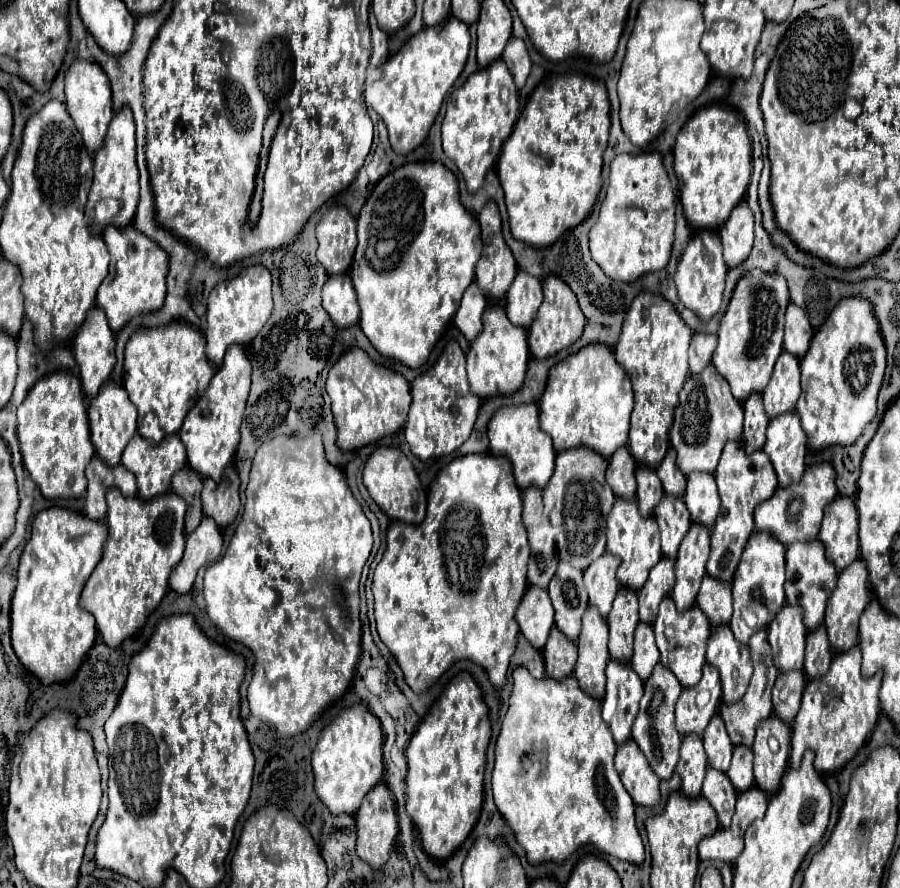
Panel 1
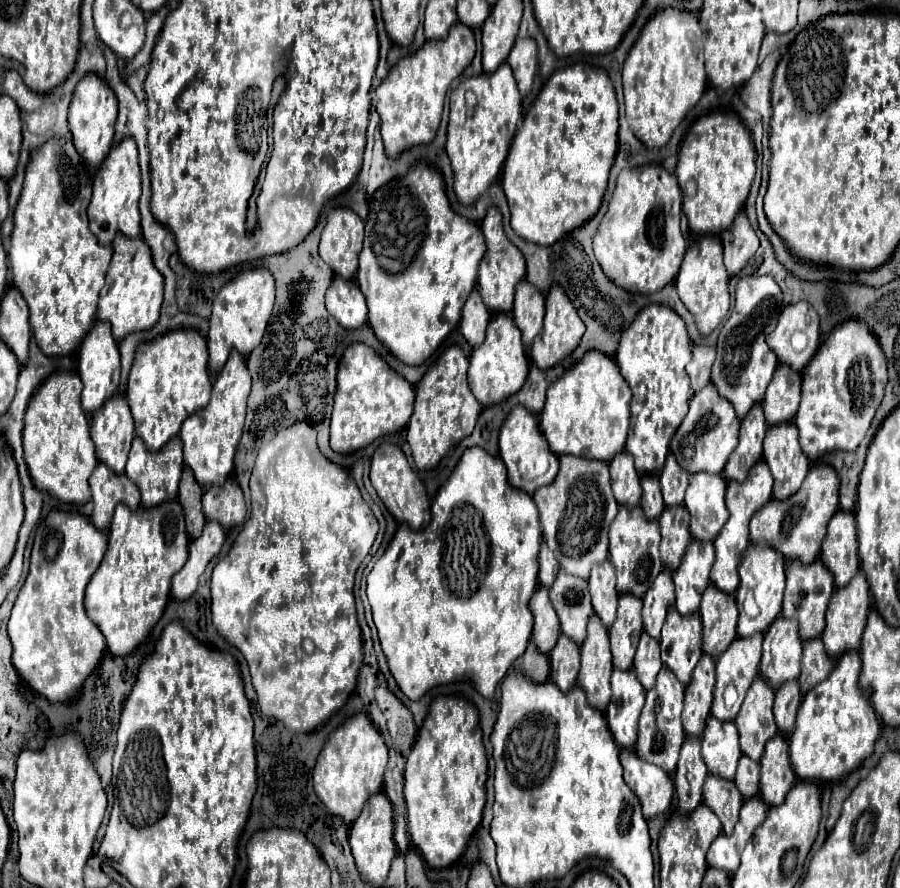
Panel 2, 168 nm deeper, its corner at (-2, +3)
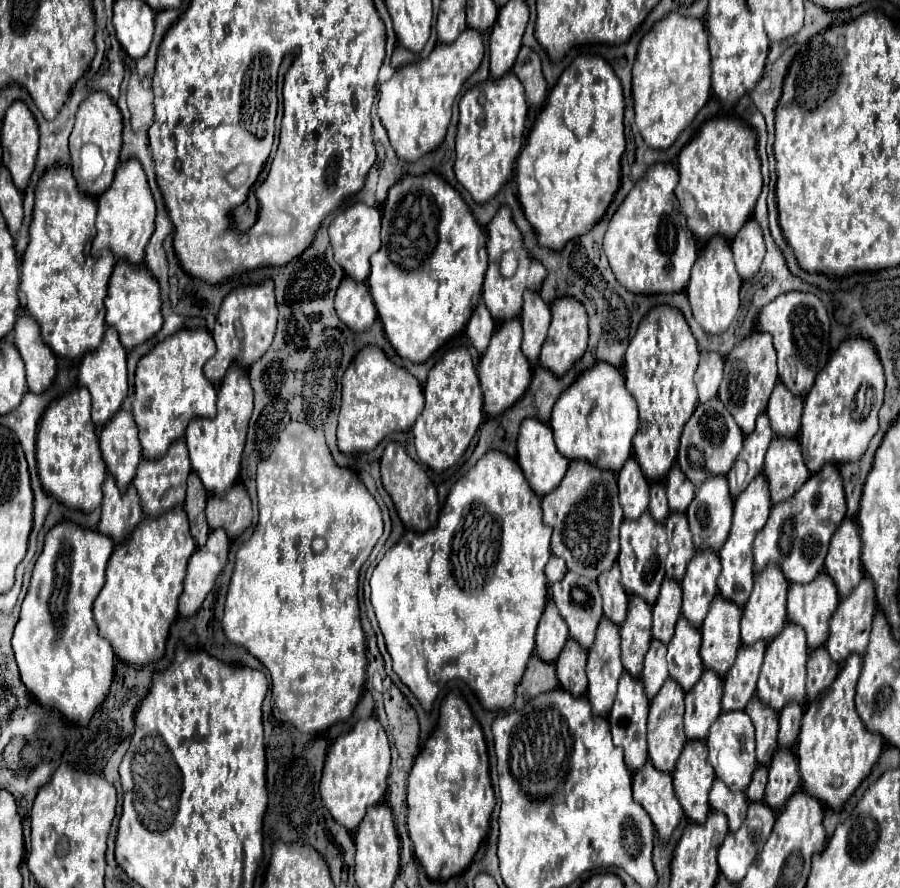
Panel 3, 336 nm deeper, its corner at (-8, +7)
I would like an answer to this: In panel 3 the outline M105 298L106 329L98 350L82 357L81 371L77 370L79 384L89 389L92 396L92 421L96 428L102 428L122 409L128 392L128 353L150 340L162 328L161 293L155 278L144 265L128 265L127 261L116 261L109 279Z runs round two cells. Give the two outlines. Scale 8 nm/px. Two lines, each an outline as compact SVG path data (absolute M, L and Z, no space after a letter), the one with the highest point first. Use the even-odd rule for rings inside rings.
M116 261L109 279L107 298L105 298L105 323L119 335L123 348L130 353L134 348L150 340L162 328L161 293L155 278L144 265L128 265L127 261Z
M106 327L98 350L88 353L78 362L78 364L81 363L81 371L77 370L76 374L79 376L81 387L85 386L91 393L92 421L98 429L107 425L107 422L114 418L116 412L122 409L122 403L127 397L129 388L127 359L128 351L123 348L118 333L112 327Z

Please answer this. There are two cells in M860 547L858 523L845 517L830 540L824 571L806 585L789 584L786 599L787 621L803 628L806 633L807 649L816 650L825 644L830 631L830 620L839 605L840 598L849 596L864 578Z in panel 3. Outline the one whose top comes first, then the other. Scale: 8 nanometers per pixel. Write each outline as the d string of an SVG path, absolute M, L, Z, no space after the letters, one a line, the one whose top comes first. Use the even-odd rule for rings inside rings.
M847 517L830 540L824 571L835 584L840 598L845 598L861 583L864 569L860 561L858 523Z
M825 571L819 573L814 581L806 585L789 584L786 599L787 621L803 628L806 633L807 649L816 650L825 644L830 631L830 620L839 602L838 590L836 590L832 578Z

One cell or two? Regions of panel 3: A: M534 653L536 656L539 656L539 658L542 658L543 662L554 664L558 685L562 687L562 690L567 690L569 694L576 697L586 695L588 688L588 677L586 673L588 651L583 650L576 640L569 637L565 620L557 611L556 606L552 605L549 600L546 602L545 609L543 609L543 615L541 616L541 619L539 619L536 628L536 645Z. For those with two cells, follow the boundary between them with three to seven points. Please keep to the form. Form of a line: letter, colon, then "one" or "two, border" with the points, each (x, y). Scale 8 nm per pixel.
A: two, border (569, 637), (561, 650), (554, 663)

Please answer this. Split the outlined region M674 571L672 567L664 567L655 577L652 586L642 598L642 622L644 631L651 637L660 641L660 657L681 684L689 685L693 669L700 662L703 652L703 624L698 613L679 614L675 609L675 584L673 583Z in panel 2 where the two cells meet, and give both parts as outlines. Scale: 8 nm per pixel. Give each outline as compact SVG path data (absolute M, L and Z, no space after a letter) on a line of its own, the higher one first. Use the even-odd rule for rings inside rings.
M664 567L655 577L652 586L642 598L642 622L644 631L651 637L660 639L662 626L670 606L675 603L674 571L672 567Z
M672 605L668 609L660 634L660 657L681 684L689 685L693 669L703 652L703 624L698 613L679 614Z

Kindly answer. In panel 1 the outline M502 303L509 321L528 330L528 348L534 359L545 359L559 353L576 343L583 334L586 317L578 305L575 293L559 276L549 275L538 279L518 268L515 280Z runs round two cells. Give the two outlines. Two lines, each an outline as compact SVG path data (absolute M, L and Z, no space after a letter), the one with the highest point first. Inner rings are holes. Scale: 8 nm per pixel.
M518 268L502 303L509 321L529 330L543 299L542 279Z
M549 275L542 279L542 292L544 299L528 330L527 337L528 348L531 357L534 359L551 357L576 343L583 334L586 322L586 317L578 305L575 293L572 292L571 288L568 288L567 283L564 283L559 276Z

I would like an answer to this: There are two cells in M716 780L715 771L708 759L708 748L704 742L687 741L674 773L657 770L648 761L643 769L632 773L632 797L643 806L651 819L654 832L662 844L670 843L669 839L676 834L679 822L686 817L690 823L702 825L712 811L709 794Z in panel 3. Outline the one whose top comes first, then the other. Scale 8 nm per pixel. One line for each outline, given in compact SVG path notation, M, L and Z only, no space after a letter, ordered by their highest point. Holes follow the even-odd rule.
M687 741L681 755L679 755L675 771L672 773L672 786L675 797L679 799L680 805L684 810L684 817L690 823L702 825L707 821L707 817L712 811L709 803L709 794L715 780L715 771L711 763L709 763L706 744L698 741Z
M648 761L643 769L632 773L632 797L647 812L661 843L670 843L669 839L684 818L684 810L672 786L672 773L657 770Z

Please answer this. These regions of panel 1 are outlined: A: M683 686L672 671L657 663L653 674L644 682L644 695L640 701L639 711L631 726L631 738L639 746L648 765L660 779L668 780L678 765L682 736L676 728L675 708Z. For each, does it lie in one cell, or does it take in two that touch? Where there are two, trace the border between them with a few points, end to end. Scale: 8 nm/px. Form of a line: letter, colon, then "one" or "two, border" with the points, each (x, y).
A: one

